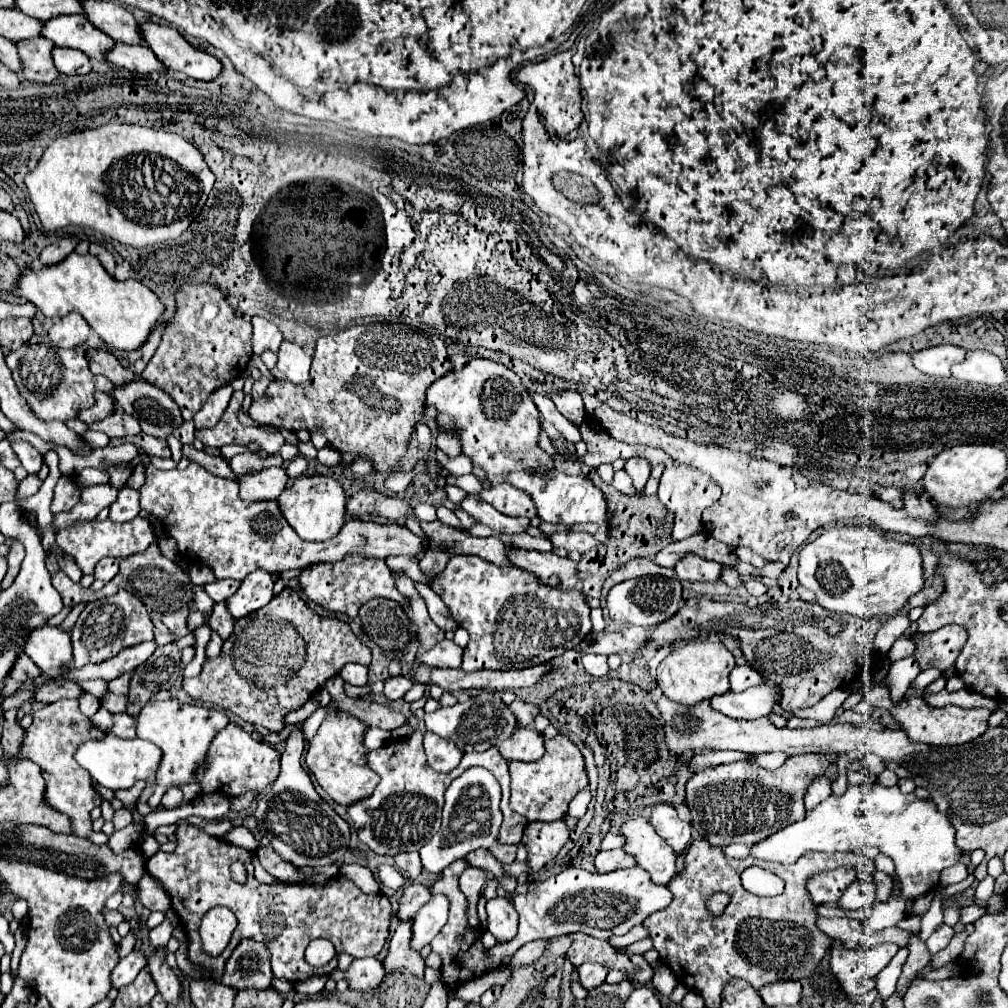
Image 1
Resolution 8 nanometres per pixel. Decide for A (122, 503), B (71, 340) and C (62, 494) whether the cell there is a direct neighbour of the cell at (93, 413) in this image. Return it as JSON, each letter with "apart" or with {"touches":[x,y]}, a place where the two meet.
{"A":"apart","B":"apart","C":"apart"}

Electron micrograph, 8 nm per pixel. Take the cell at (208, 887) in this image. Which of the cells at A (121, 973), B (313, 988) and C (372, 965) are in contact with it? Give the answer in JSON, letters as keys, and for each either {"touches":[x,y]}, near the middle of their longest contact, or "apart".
{"A":"apart","B":{"touches":[311,976]},"C":{"touches":[366,956]}}

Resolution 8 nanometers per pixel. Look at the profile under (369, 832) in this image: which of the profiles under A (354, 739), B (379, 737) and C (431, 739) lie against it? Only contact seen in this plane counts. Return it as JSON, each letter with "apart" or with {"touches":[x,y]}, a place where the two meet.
{"A":{"touches":[374,787]},"B":{"touches":[381,746]},"C":{"touches":[431,766]}}

